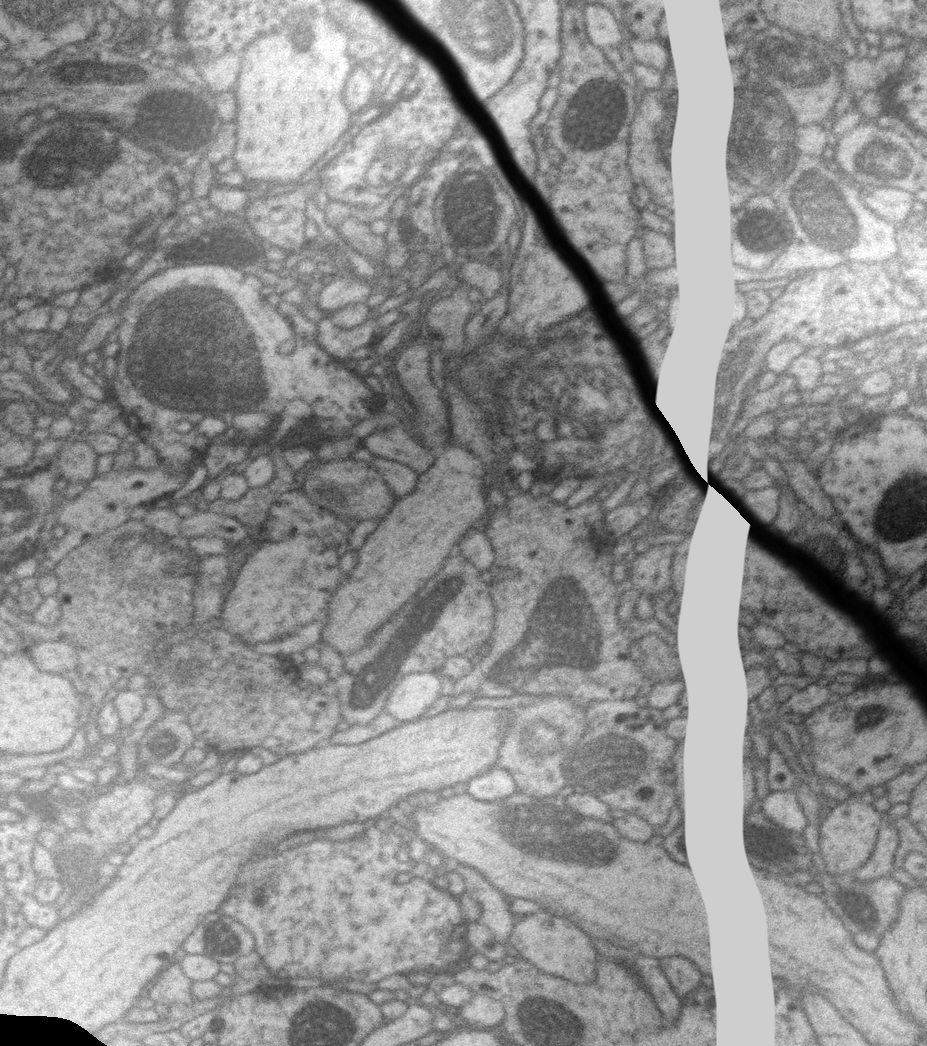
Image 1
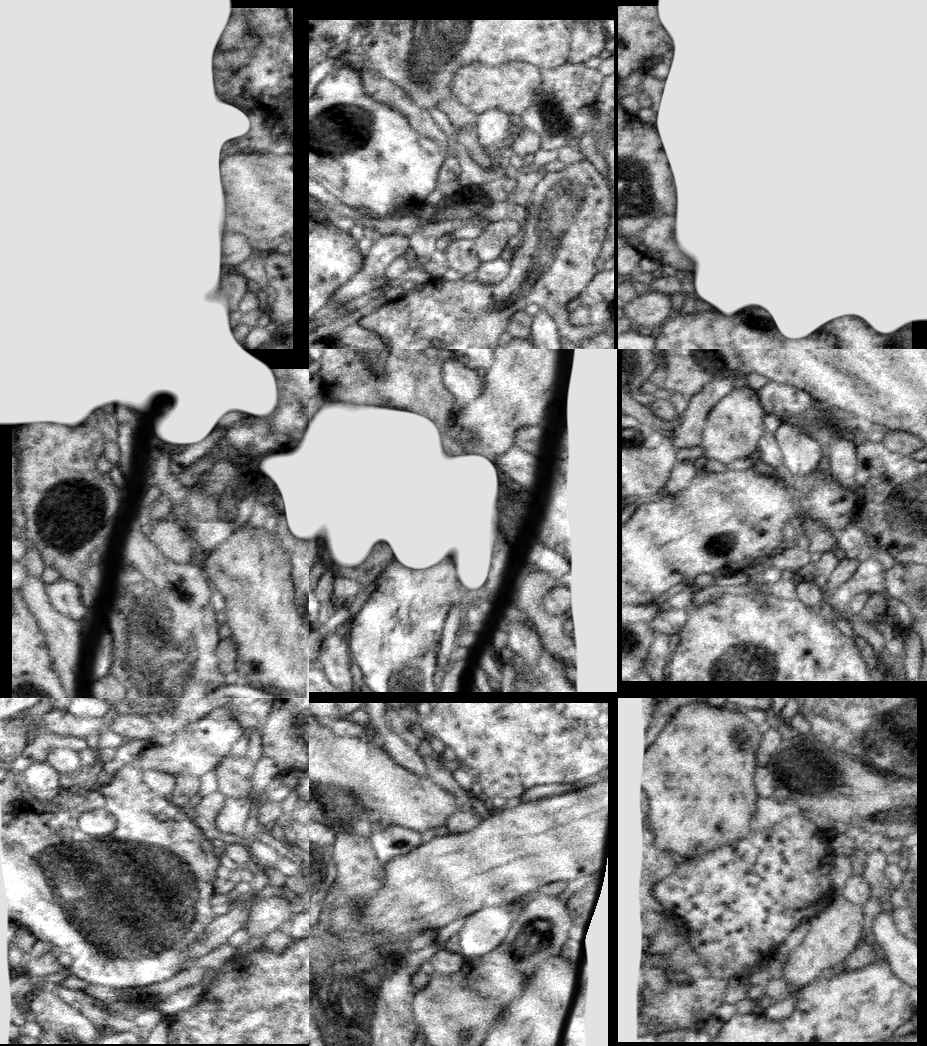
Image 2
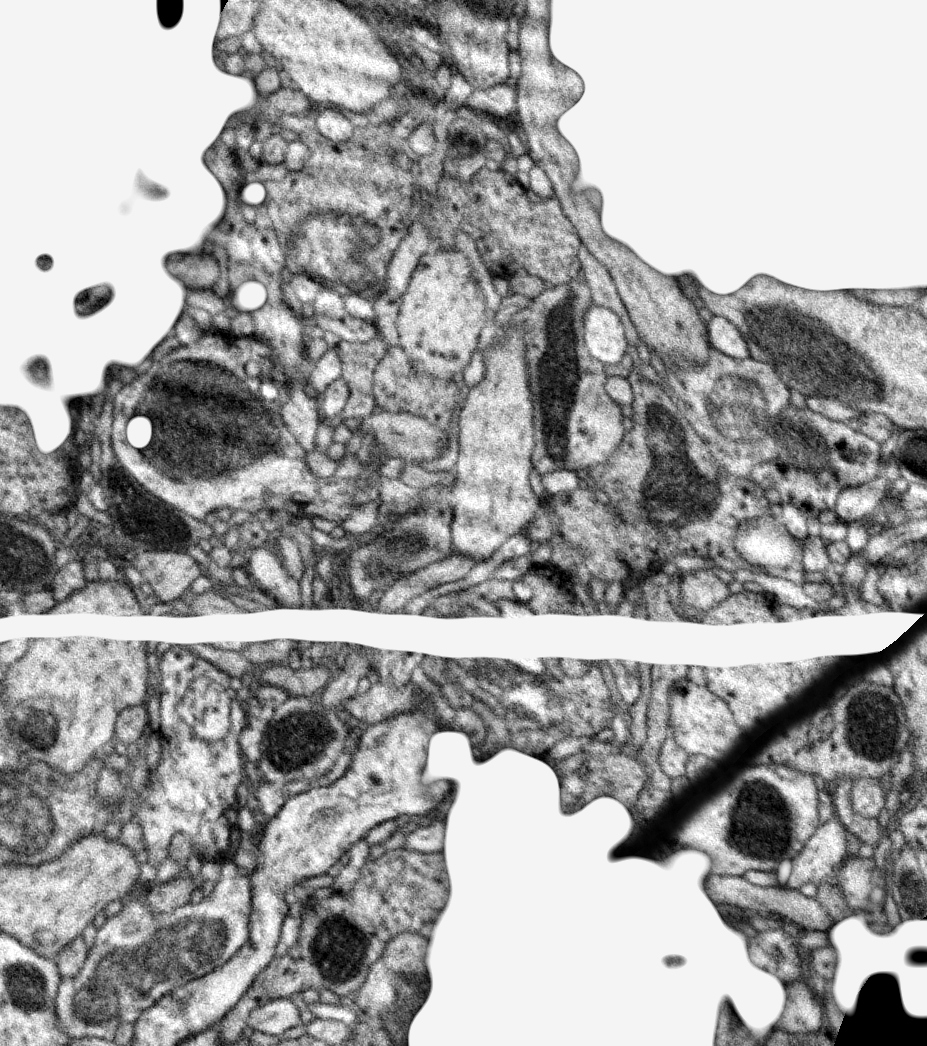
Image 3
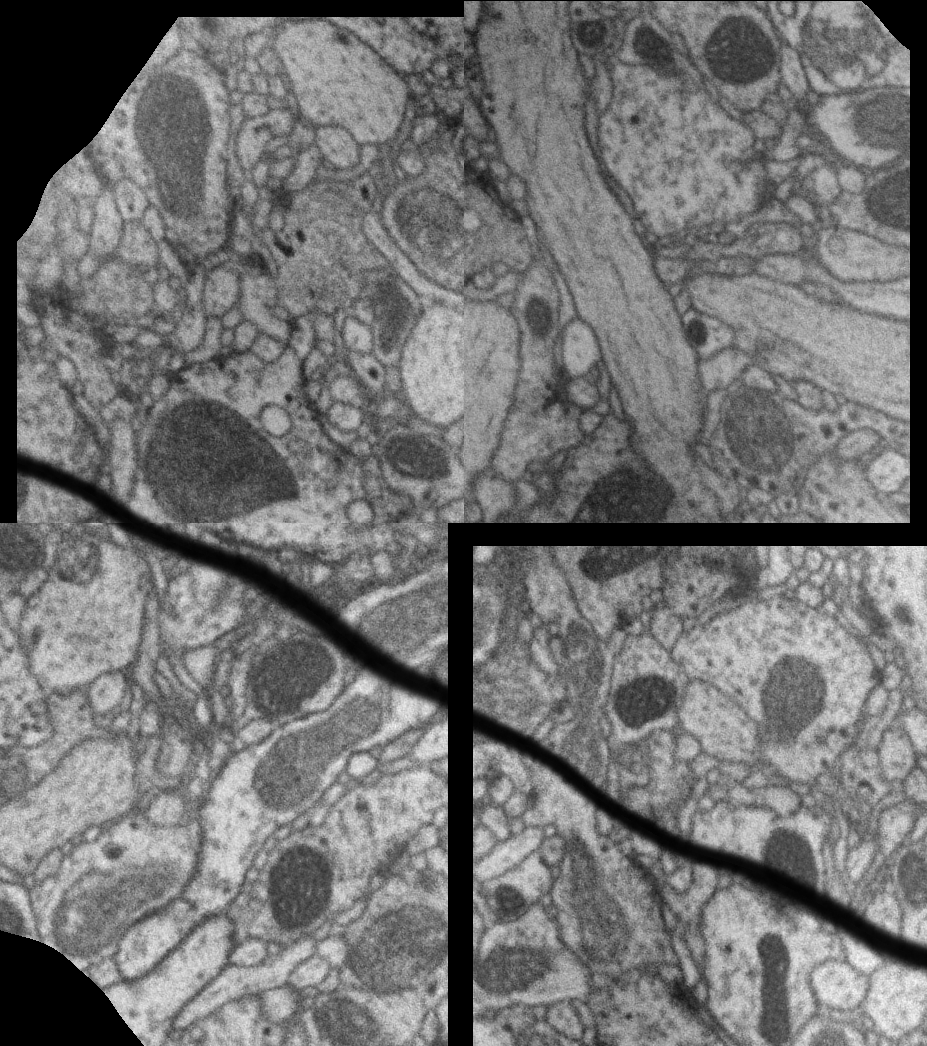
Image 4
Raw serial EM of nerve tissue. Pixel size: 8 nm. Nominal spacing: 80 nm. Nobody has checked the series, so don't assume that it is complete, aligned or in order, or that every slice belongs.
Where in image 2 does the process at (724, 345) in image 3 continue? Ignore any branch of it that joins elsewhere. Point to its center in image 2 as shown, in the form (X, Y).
(389, 843)

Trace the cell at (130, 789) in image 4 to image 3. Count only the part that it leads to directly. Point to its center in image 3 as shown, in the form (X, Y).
(46, 908)

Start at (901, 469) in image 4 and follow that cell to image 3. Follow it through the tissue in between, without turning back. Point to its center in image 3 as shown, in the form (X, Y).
(917, 501)

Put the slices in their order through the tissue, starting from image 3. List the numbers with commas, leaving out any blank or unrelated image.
3, 1, 2, 4

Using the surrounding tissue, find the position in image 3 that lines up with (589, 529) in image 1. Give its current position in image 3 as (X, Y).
(620, 577)

